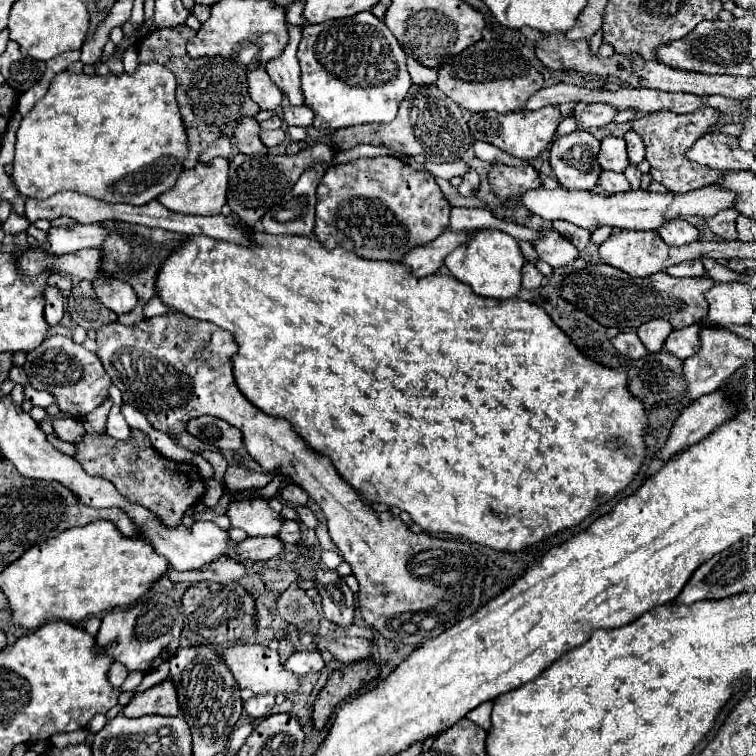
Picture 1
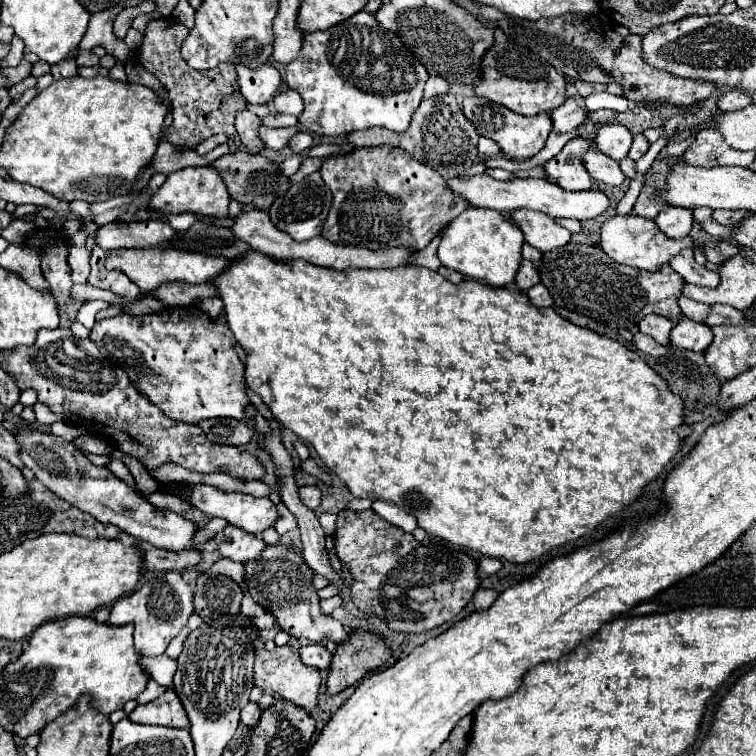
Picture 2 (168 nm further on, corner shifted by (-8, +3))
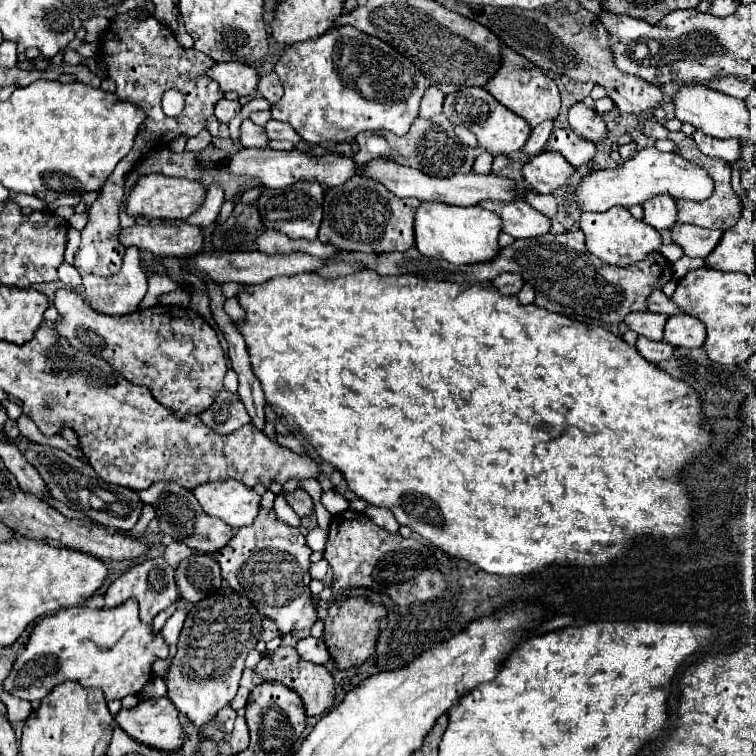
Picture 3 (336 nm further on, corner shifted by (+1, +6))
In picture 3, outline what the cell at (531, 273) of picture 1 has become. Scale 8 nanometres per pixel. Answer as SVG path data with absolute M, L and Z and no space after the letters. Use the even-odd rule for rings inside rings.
M502 273L502 275L498 275L498 277L492 281L492 285L494 285L502 295L516 295L516 293L522 289L524 281L522 281L522 277L520 277L518 273Z

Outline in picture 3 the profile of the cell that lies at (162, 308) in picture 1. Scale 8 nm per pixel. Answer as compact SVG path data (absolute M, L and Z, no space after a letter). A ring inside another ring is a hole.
M234 297L234 299L228 299L228 301L224 303L224 311L226 311L234 321L238 321L238 323L244 321L244 317L246 317L246 315L244 315L244 309L240 307L240 303L238 303L236 297Z

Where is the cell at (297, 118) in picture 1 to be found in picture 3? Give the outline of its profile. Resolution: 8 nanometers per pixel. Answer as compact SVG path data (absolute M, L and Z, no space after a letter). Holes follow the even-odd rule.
M270 71L270 73L266 73L266 75L260 77L260 81L258 81L258 93L264 99L268 99L270 103L278 103L280 101L284 89L282 89L282 85L278 81L278 75L274 71Z

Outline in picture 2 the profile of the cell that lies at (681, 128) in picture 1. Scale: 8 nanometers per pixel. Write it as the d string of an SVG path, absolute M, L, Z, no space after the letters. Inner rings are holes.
M733 88L733 90L727 90L725 94L719 96L717 108L719 108L721 112L735 112L735 110L739 110L739 108L749 106L751 102L753 102L751 94L745 94L745 92Z

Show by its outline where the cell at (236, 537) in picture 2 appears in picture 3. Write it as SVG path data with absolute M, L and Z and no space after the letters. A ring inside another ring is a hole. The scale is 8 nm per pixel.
M154 483L148 489L138 491L138 495L140 495L144 505L152 505L156 509L156 521L158 521L160 533L162 535L170 535L172 539L192 547L194 551L216 553L232 537L232 529L224 521L206 515L202 511L202 507L198 505L194 493L184 489L184 487L180 487L178 483Z

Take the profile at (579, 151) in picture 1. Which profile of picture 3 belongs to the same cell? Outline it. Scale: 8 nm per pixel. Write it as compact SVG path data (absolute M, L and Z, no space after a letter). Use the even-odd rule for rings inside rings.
M550 151L534 155L522 167L524 181L536 193L552 193L554 189L562 187L572 173L574 173L574 167L560 153L550 153Z

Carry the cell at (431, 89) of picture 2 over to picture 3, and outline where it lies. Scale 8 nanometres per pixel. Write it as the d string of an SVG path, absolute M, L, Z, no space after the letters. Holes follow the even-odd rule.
M428 87L426 95L420 103L420 115L430 119L430 117L442 113L442 101L444 101L444 95L436 87Z

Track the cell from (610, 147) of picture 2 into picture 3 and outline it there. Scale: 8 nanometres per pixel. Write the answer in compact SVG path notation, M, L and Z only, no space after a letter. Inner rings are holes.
M576 103L568 111L568 123L572 131L582 135L588 141L598 141L606 137L606 125L594 109L588 109L584 103Z

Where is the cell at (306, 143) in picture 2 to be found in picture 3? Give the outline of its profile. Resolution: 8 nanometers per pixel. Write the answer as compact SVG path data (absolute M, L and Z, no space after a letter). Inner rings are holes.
M270 119L270 121L264 125L264 129L266 129L266 135L268 135L270 139L286 139L286 141L290 141L292 145L298 145L298 143L300 143L298 133L296 133L290 125L286 125L286 123L282 123L282 121Z

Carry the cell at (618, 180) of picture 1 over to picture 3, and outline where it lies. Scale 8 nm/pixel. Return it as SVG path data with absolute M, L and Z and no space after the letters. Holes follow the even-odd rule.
M554 129L546 147L548 147L548 151L562 153L564 159L572 167L580 167L580 165L592 161L596 155L594 143L578 137L576 133L572 133L572 129Z

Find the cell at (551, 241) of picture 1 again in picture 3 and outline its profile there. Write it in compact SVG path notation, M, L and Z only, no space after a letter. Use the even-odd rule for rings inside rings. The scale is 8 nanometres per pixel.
M522 199L484 201L480 205L492 209L502 219L502 233L512 235L514 239L532 239L550 231L550 219Z

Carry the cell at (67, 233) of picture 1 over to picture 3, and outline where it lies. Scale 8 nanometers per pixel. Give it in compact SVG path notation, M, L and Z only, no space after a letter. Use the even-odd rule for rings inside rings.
M136 225L120 233L120 243L152 251L156 257L192 257L204 247L204 233L192 225Z

